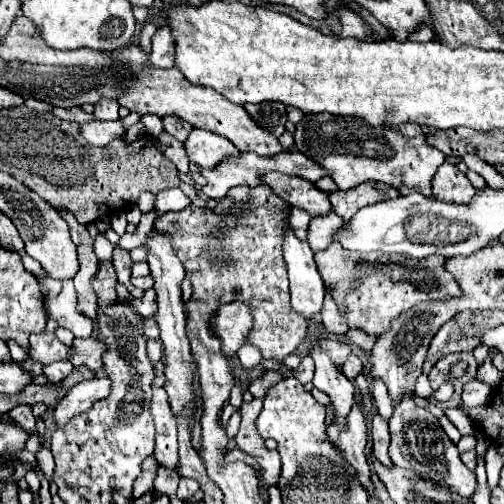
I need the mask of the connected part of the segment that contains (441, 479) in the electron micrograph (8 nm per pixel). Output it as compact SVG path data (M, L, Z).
M408 394L408 398L402 398L400 404L394 406L394 414L390 418L390 458L400 468L410 468L416 474L420 474L424 480L436 482L446 488L454 488L456 494L470 498L476 488L476 476L472 470L468 470L460 462L460 454L456 446L450 446L450 438L442 430L438 418L430 414L430 410L416 406L412 400L414 394Z

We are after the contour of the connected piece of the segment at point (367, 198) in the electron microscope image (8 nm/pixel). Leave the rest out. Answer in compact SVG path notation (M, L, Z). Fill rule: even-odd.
M368 180L362 182L350 190L334 190L330 192L330 202L332 202L332 210L344 218L344 222L350 222L354 218L354 214L358 210L362 210L364 206L388 200L388 188L380 182Z

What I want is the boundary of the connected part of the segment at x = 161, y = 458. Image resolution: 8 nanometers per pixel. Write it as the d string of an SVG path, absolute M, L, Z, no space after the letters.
M154 386L150 400L150 414L156 426L156 462L164 468L178 466L178 442L176 442L176 420L164 388Z

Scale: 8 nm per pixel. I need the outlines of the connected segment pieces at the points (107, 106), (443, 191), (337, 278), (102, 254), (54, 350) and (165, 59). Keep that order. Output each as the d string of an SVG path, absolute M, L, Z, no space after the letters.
M102 98L94 106L94 118L96 120L118 120L118 108L120 108L120 104L116 100Z
M444 162L432 178L432 196L436 198L466 204L474 194L476 188L470 184L466 174L448 162Z
M338 242L316 252L318 272L326 282L328 294L338 304L340 314L348 320L348 328L364 330L372 336L388 330L392 318L418 302L444 300L460 294L454 276L444 272L444 260L446 258L442 256L412 260L398 254L348 254L348 250L344 250Z
M98 234L94 238L94 252L96 252L96 256L100 258L100 261L106 261L108 258L112 258L113 249L114 246L109 240L106 240L104 234Z
M42 332L42 334L32 334L30 336L30 350L28 358L40 362L42 366L52 364L56 360L66 360L70 354L68 346L64 346L54 332Z
M168 26L158 28L158 32L152 36L152 52L150 52L150 60L156 64L156 68L174 66L174 48L176 40L172 36L172 30Z

